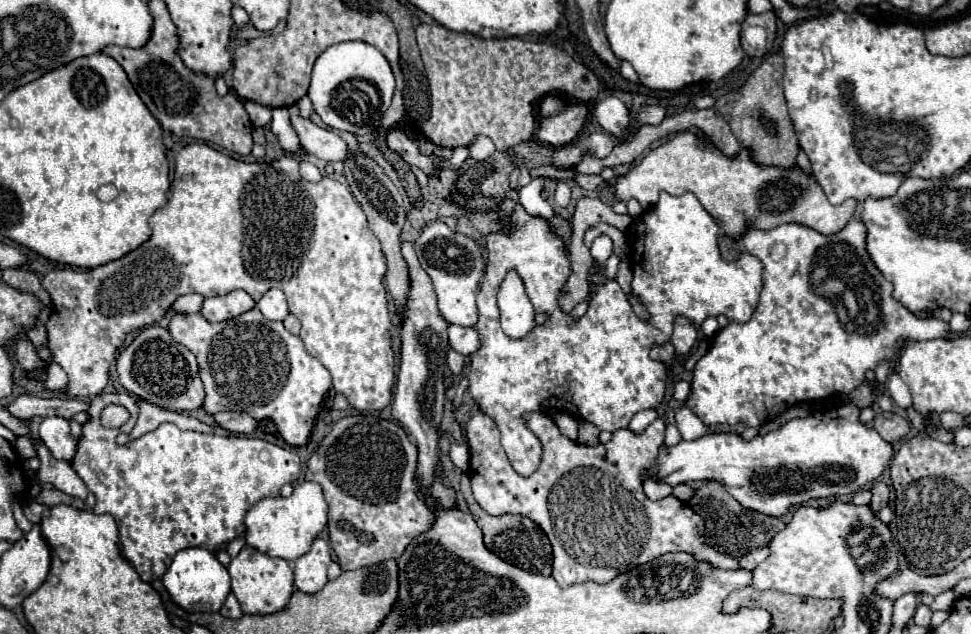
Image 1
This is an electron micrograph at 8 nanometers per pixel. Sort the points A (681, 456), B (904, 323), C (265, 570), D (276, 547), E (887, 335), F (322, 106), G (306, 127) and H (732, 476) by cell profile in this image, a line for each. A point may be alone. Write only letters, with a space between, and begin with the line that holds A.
A H
B E
C
D
F
G

